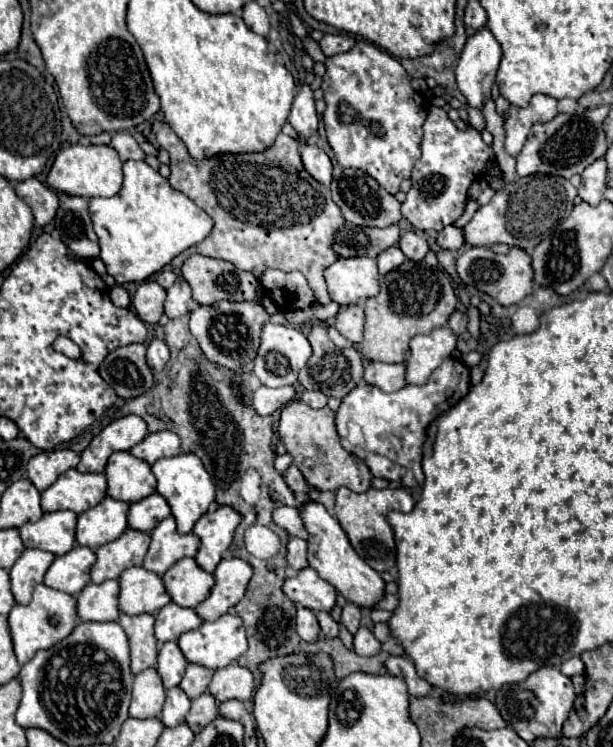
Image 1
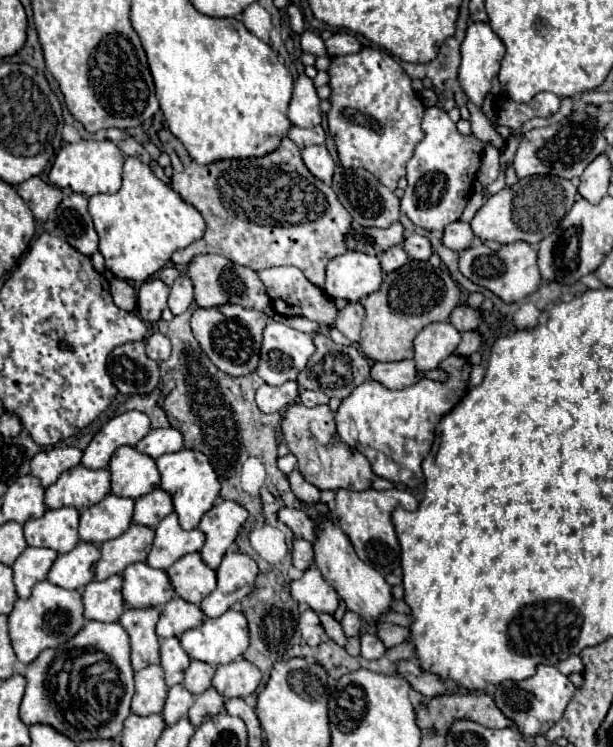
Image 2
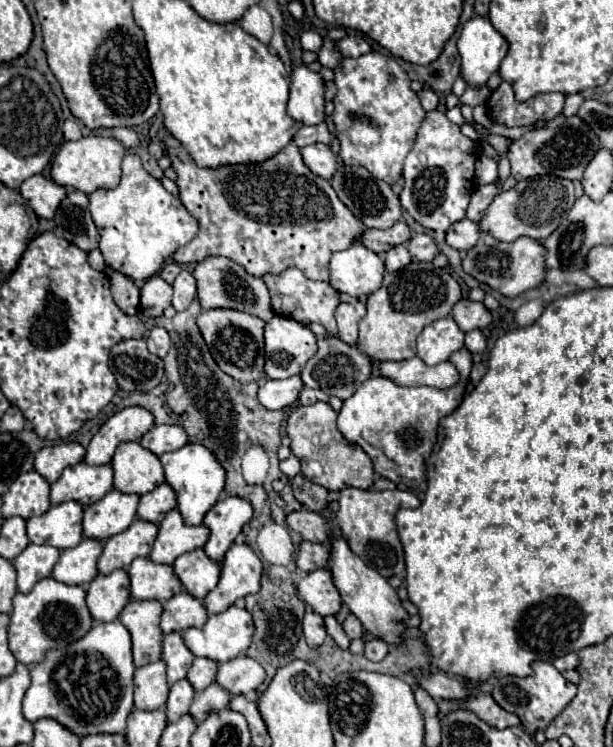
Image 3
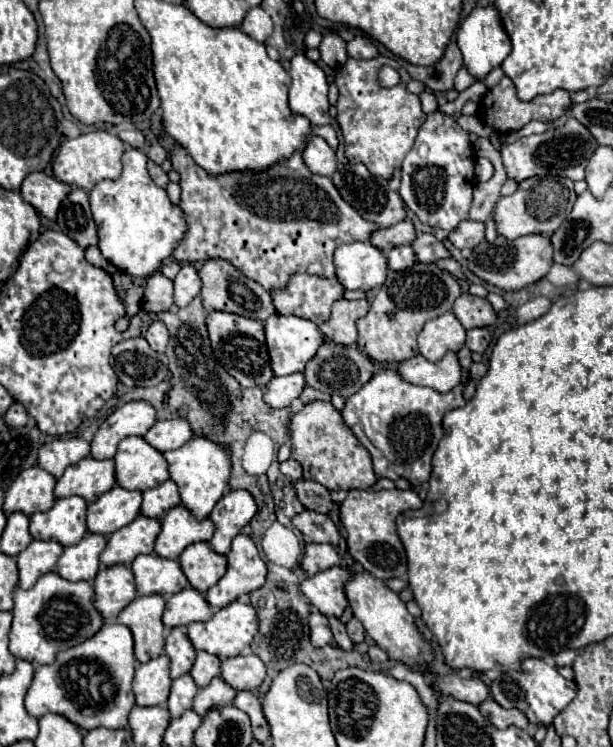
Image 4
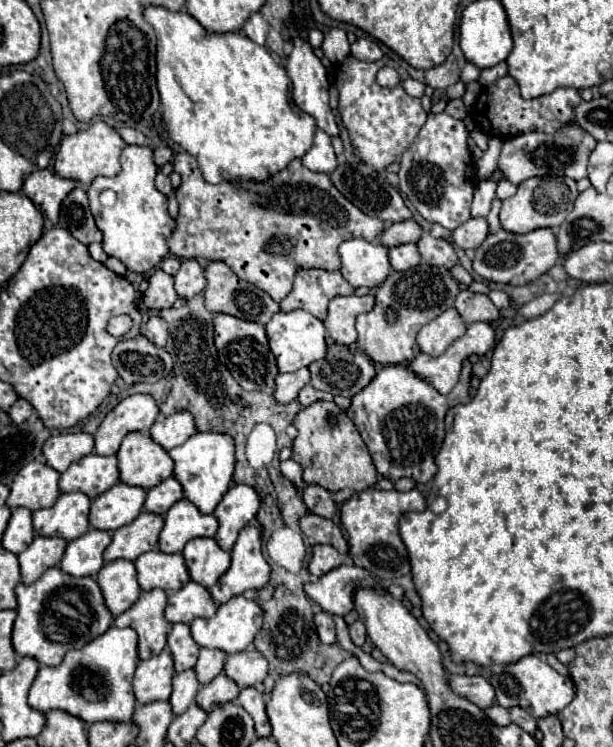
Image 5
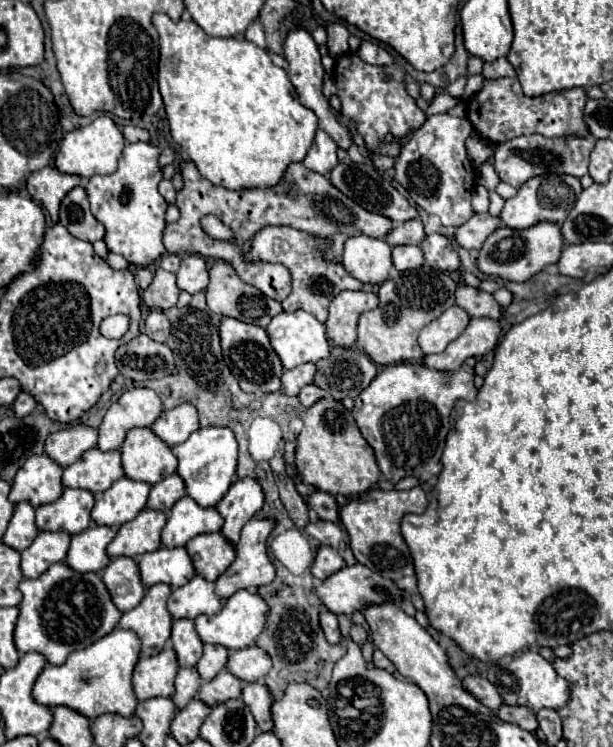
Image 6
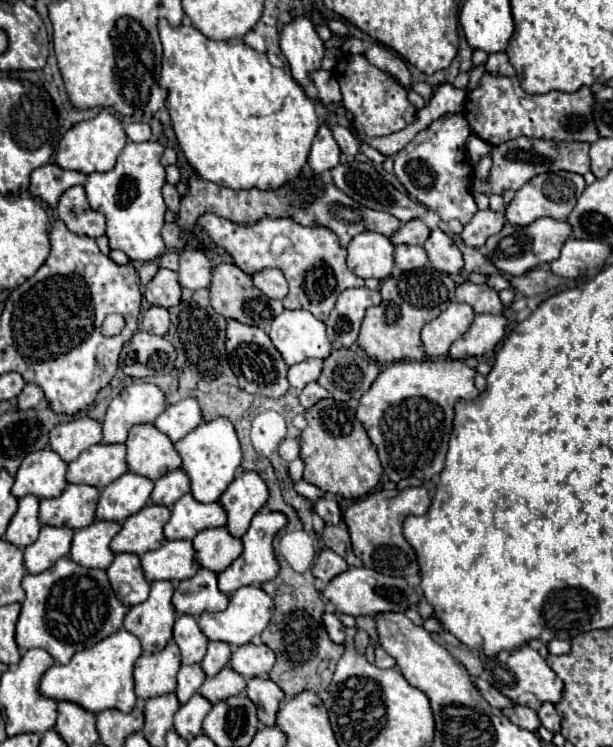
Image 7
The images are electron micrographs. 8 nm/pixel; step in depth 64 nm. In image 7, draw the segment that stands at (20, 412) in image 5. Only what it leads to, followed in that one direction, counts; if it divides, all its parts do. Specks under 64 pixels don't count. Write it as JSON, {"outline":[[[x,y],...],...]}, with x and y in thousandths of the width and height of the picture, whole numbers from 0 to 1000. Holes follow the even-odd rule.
{"outline":[[[42,514],[39,522],[29,527],[29,546],[33,549],[49,549],[55,544],[62,544],[62,538],[72,533],[72,527],[65,525],[65,519],[59,519],[59,514]]]}

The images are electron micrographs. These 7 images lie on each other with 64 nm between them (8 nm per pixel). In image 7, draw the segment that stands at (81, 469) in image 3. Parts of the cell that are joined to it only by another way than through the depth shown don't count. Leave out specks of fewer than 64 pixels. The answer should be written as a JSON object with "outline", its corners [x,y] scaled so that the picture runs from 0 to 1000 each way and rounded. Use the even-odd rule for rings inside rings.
{"outline":[[[157,594],[111,621],[108,643],[114,648],[144,648],[166,656],[183,643],[196,640],[206,629],[202,594]]]}

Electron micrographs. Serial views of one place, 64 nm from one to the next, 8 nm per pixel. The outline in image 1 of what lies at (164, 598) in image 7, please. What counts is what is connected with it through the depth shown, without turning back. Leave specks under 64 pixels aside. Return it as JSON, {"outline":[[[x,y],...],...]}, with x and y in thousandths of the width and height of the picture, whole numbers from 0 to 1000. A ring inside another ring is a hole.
{"outline":[[[196,822],[192,833],[209,849],[215,902],[228,902],[238,894],[251,894],[258,878],[258,859],[251,854],[251,825]]]}

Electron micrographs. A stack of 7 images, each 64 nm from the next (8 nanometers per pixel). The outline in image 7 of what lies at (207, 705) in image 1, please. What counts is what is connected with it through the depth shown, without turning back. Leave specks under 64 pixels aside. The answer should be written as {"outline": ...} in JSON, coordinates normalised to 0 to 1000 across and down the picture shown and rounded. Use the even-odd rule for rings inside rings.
{"outline":[[[365,894],[359,897],[352,905],[336,908],[336,913],[326,921],[326,929],[343,940],[352,942],[359,937],[369,937],[375,932],[392,929],[401,921],[401,910],[398,905],[378,900],[378,894]]]}

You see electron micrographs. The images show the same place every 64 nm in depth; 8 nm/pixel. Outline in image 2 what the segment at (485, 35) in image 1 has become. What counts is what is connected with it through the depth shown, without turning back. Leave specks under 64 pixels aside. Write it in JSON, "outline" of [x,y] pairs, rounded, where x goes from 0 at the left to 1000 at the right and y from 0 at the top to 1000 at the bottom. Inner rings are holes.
{"outline":[[[767,29],[750,70],[754,70],[754,83],[750,83],[750,91],[747,91],[747,110],[750,110],[754,120],[757,120],[757,126],[763,129],[763,134],[773,137],[777,142],[783,142],[790,137],[790,129],[799,123],[803,104],[816,94],[816,83],[822,78],[825,64],[822,64],[819,54],[803,43],[799,32]]]}

